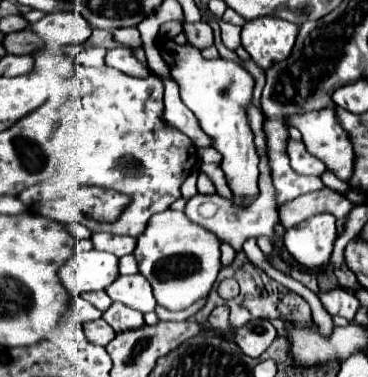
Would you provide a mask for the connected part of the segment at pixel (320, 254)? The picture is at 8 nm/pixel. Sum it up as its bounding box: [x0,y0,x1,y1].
[285,212,337,266]

